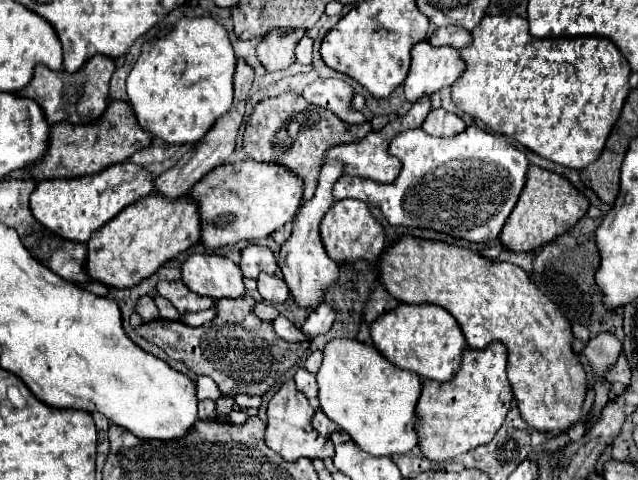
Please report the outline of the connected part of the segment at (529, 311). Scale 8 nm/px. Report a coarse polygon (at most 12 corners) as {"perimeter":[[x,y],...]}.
{"perimeter":[[401,235],[379,259],[401,303],[501,341],[521,417],[563,433],[587,375],[571,325],[511,263]]}

